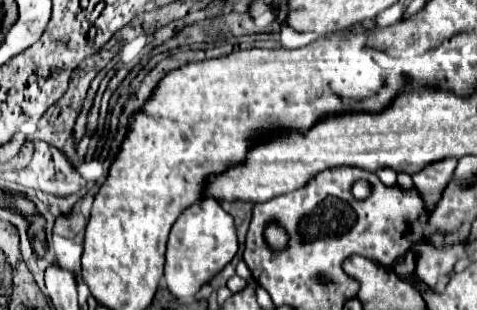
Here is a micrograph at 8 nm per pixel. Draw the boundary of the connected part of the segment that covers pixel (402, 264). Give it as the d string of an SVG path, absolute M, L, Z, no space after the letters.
M409 251L395 264L394 271L397 275L401 275L402 278L415 279L413 276L413 266L415 266L415 254Z

